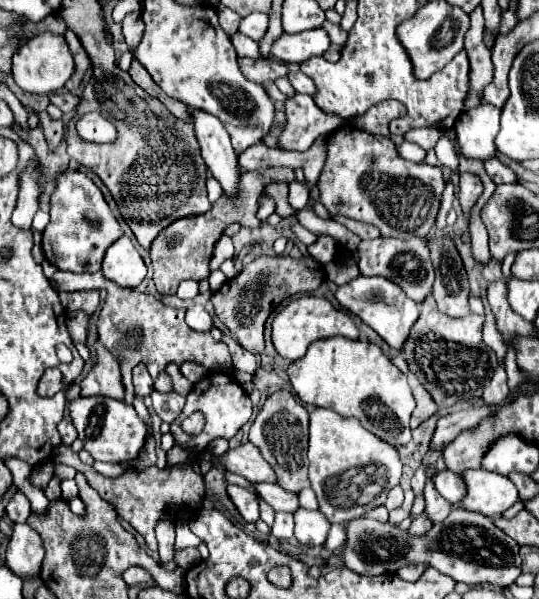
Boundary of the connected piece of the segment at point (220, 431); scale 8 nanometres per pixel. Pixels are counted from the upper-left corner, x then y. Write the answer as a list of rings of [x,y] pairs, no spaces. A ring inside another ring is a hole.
[[[211,372],[211,374],[207,374],[205,380],[201,380],[199,384],[193,386],[191,394],[187,396],[187,404],[185,404],[183,412],[171,424],[171,434],[175,436],[175,444],[183,446],[195,458],[197,454],[201,454],[207,448],[207,444],[211,440],[215,440],[215,438],[231,440],[241,430],[241,426],[251,418],[251,412],[253,412],[253,402],[245,394],[245,390],[241,388],[241,384],[235,382],[235,376],[233,374],[227,374],[227,372]],[[193,412],[203,412],[203,416],[205,416],[205,428],[197,436],[189,436],[181,428],[181,422],[189,414],[193,414]]]

